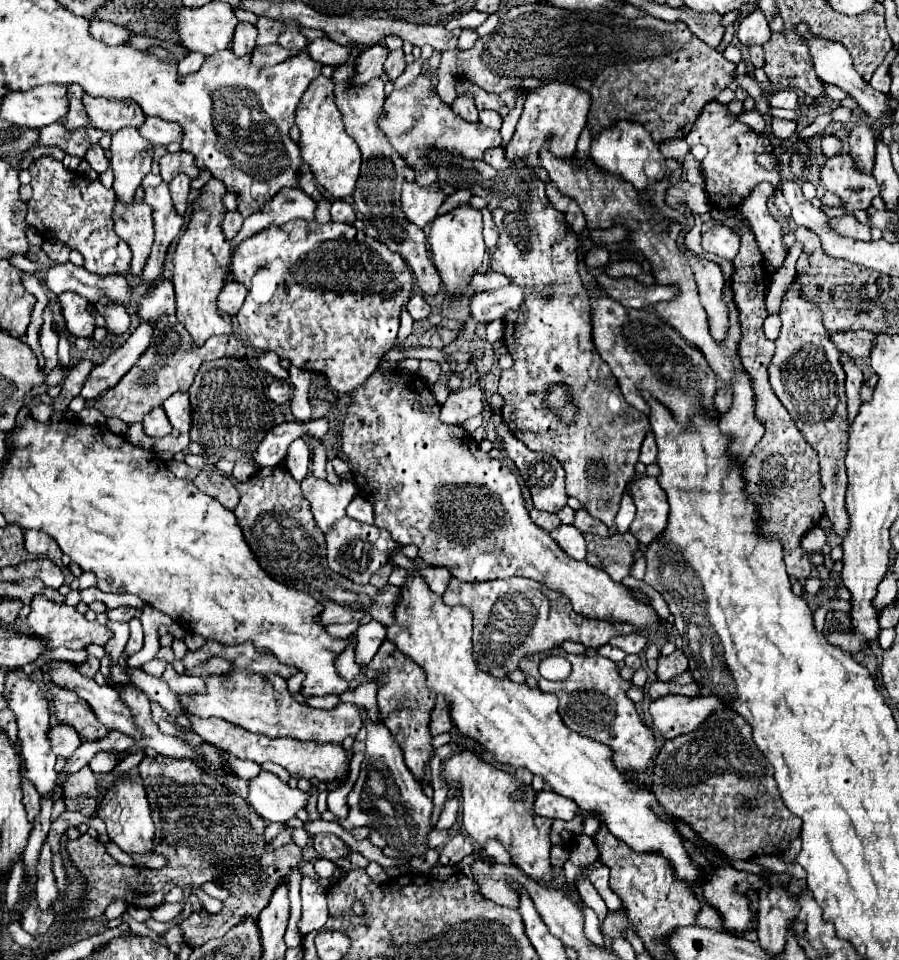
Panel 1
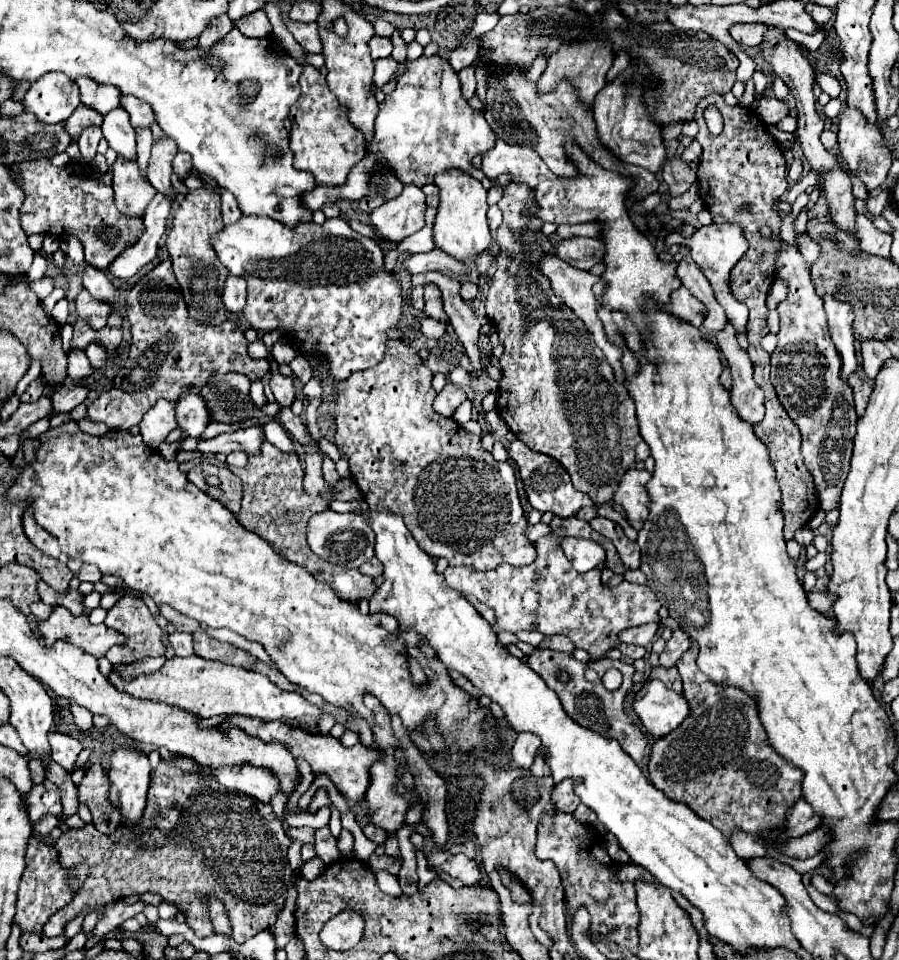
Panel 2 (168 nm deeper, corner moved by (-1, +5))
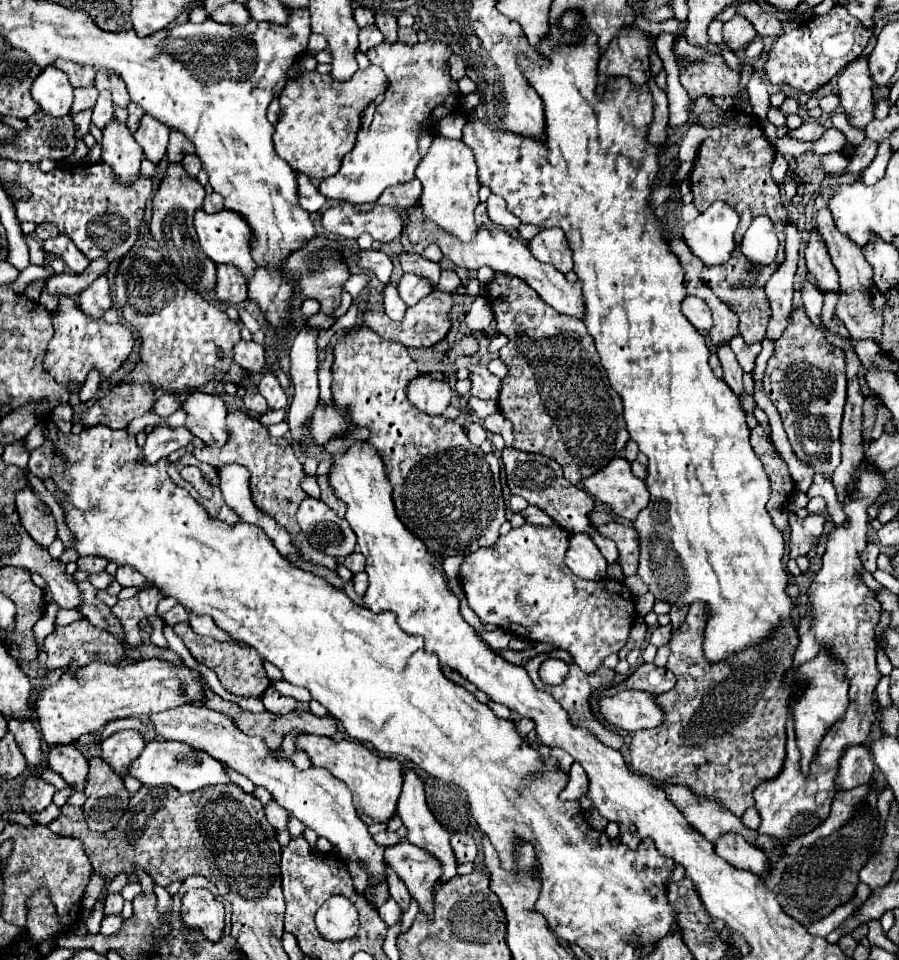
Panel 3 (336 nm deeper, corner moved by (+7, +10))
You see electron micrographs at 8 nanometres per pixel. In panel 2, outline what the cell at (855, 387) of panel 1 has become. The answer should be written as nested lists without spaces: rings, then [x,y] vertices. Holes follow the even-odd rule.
[[[824,295],[824,311],[828,315],[828,327],[832,341],[844,361],[842,365],[842,379],[848,379],[856,371],[856,355],[854,355],[854,313],[850,311],[848,303],[842,303],[838,299],[830,299],[830,295]]]

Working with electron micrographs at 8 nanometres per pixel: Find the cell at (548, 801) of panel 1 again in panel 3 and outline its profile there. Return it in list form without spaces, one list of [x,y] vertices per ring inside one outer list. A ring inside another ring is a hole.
[[[574,762],[570,772],[568,772],[566,788],[560,792],[560,798],[562,800],[576,800],[582,794],[586,794],[586,790],[588,790],[588,782],[584,780],[584,770],[582,770],[582,766],[578,762]]]

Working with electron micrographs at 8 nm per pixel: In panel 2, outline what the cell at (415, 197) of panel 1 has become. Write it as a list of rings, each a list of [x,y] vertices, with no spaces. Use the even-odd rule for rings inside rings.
[[[404,185],[400,197],[380,205],[370,213],[368,223],[380,233],[382,239],[400,243],[404,237],[424,227],[426,195],[416,185]]]

